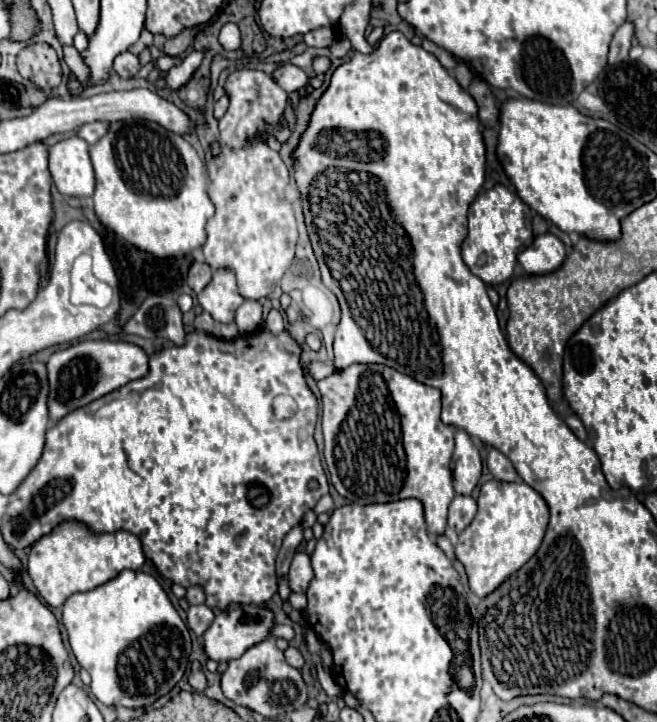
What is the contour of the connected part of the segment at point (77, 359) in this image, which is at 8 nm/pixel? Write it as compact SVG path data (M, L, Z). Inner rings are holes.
M94 339L94 341L80 341L66 349L52 353L48 359L48 379L50 379L50 395L48 395L48 409L54 421L62 419L70 411L100 399L114 389L126 385L128 381L140 379L148 375L148 353L128 341L110 341L110 339Z

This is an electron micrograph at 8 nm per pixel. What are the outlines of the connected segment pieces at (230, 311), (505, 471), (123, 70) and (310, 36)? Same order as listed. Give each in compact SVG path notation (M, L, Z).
M218 269L206 289L198 295L200 307L220 323L232 323L236 309L244 303L236 289L236 277L228 269Z
M490 449L490 453L488 453L488 469L490 469L490 473L494 475L494 479L498 479L498 481L506 481L506 483L518 481L518 473L516 473L516 469L512 467L510 459L504 457L504 455L502 455L500 451L496 451L496 449Z
M126 51L126 53L122 53L122 55L118 55L114 59L114 71L120 77L136 77L140 67L142 67L140 59L134 53L130 53L130 51Z
M316 29L316 31L310 31L304 35L304 43L308 47L330 47L332 41L336 39L336 31L334 29Z

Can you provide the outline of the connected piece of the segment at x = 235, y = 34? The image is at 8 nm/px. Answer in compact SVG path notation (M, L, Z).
M226 23L222 29L220 29L220 35L218 35L218 41L224 49L232 51L232 49L238 49L240 47L240 29L236 23Z

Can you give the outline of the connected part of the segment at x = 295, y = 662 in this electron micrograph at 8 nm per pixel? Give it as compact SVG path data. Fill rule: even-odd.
M288 647L288 649L284 651L284 655L286 655L286 661L288 661L292 667L296 667L296 669L302 669L302 667L304 667L304 657L300 655L300 651L298 651L296 647Z

